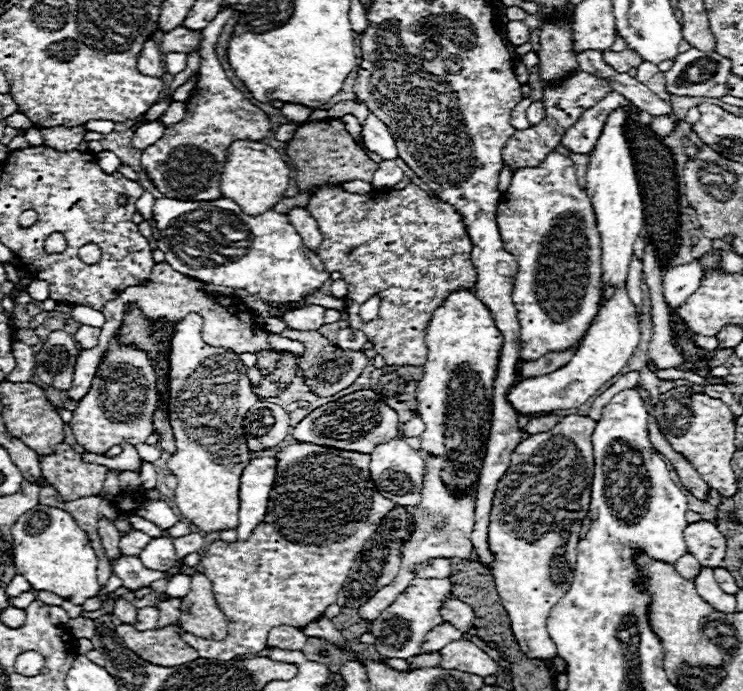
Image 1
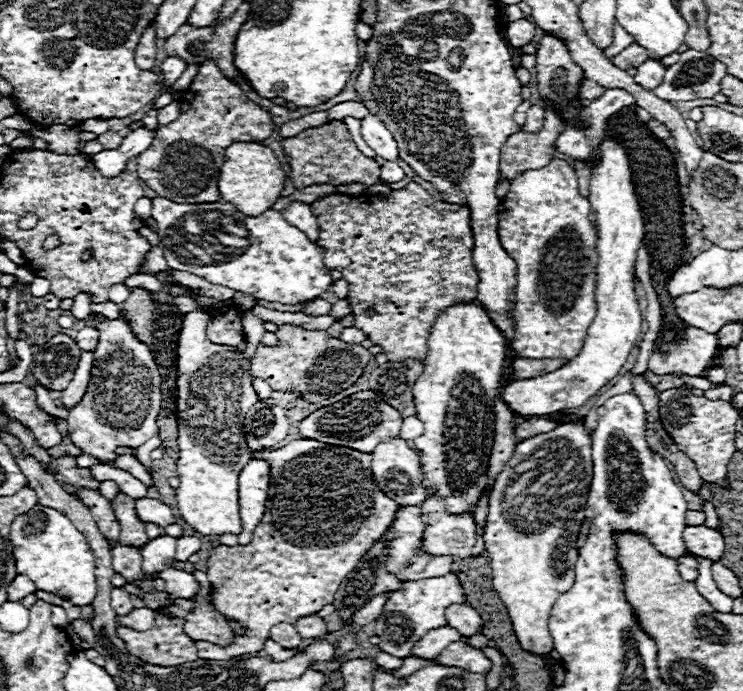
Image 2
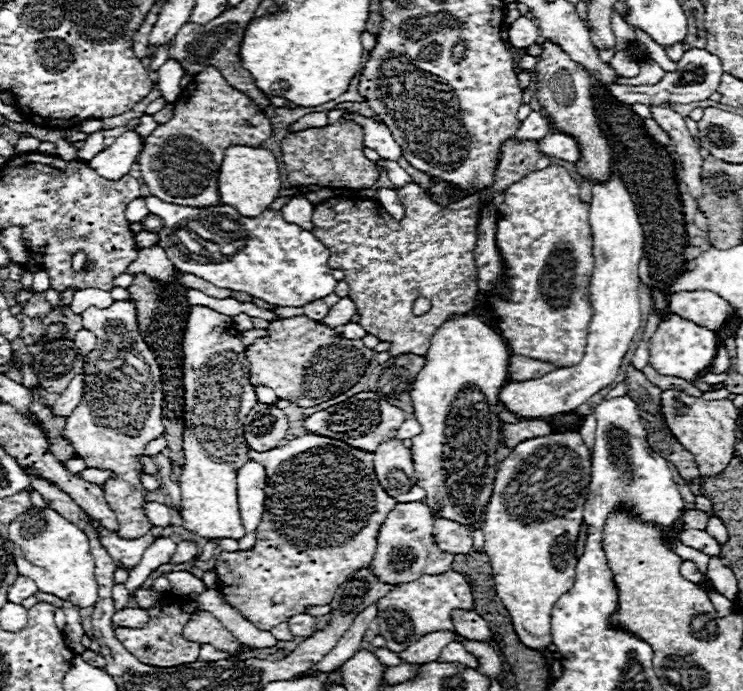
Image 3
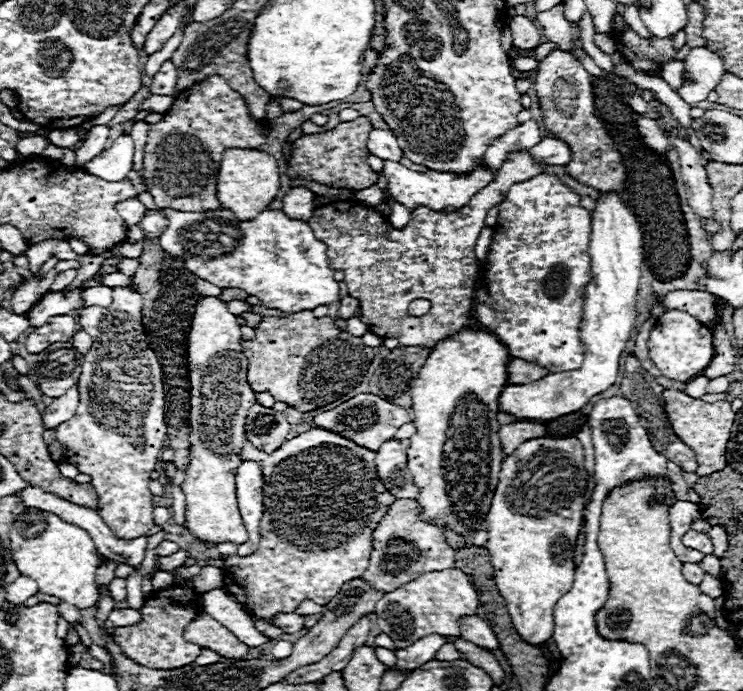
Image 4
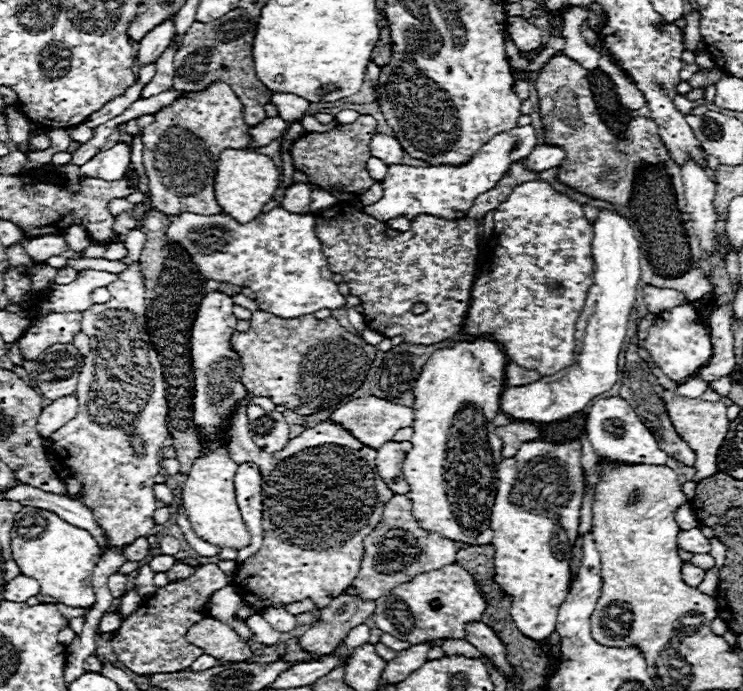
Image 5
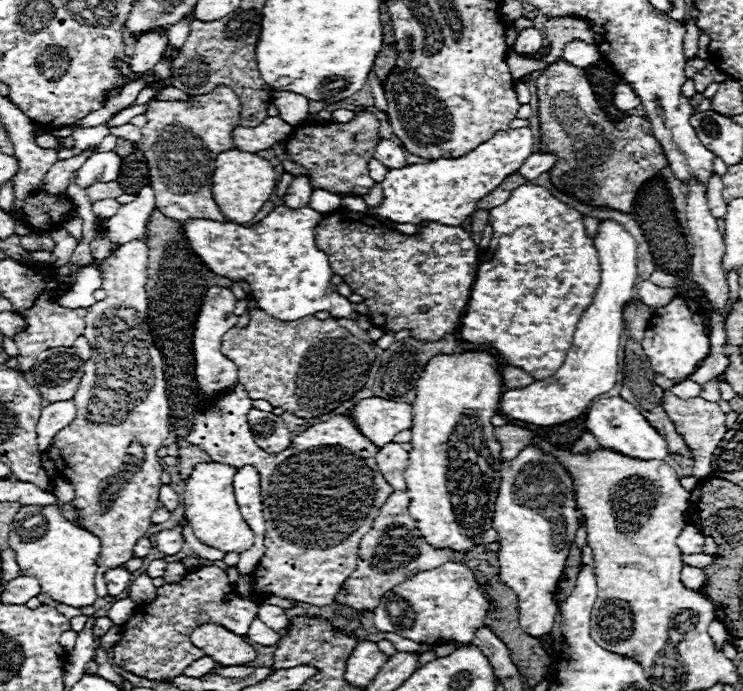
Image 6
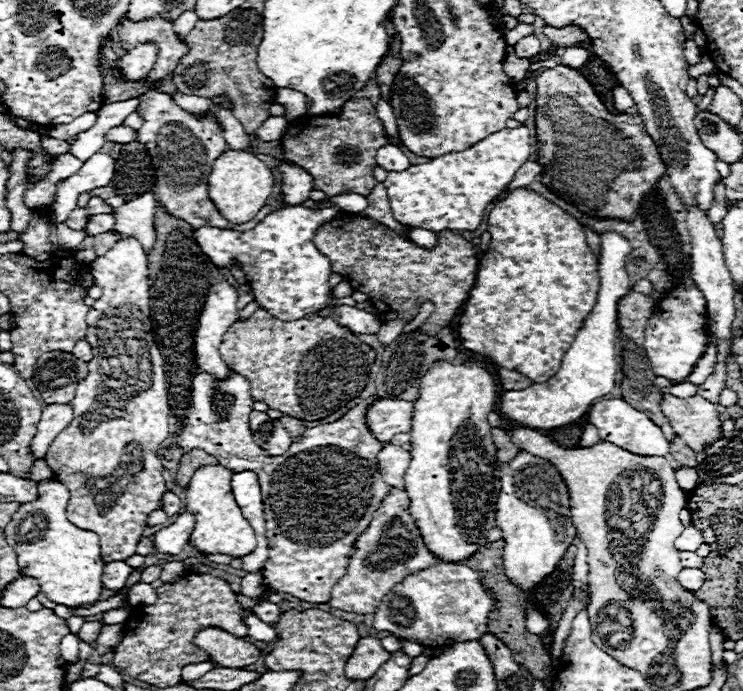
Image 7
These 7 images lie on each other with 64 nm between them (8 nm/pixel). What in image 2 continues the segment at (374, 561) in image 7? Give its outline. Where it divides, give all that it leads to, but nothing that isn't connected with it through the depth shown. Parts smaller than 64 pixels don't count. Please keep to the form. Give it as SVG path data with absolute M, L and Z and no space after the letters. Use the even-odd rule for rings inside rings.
M400 506L392 518L392 524L386 528L384 538L388 542L388 560L386 570L392 572L400 582L420 580L428 576L444 576L450 572L452 556L432 556L420 550L426 524L422 522L422 506Z

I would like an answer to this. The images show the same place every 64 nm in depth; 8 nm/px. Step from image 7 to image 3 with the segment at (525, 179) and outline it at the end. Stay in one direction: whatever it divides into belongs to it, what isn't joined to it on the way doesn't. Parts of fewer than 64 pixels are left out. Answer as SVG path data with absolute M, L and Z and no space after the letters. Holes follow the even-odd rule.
M548 134L540 144L538 150L546 156L550 156L552 160L562 160L562 162L576 162L580 152L576 142L566 136L566 134Z

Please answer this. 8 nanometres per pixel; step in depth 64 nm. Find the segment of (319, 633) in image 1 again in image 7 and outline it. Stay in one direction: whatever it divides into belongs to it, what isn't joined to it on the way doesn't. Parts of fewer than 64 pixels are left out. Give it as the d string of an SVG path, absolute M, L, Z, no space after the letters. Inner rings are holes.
M268 600L258 602L258 604L252 606L250 610L252 610L260 620L264 620L266 624L274 624L274 622L278 620L278 616L280 616L280 608L278 608L278 604L268 602Z

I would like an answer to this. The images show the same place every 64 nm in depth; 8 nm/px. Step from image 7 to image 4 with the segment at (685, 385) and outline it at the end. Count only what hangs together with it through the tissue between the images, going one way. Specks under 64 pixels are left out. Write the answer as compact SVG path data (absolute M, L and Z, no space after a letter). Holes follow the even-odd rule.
M696 376L696 378L692 378L692 380L686 384L686 394L692 396L692 398L700 398L700 396L706 392L708 382L710 382L710 378L706 378L706 376Z

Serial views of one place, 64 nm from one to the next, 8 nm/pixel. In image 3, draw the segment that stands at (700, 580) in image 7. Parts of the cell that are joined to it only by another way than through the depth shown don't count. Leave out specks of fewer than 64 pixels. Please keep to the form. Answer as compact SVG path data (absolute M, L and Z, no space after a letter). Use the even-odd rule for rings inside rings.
M688 560L682 562L680 572L682 572L682 576L684 576L686 580L692 580L694 584L700 584L700 580L702 580L702 572L696 568L694 562L688 562Z

